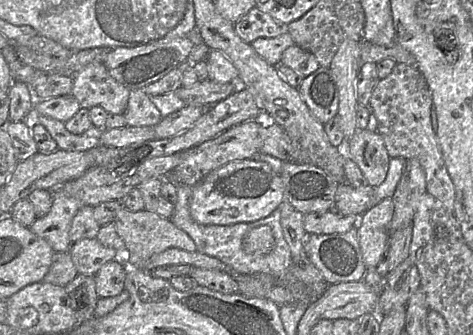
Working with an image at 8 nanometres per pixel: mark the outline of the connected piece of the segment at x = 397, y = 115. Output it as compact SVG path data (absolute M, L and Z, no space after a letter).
M396 63L391 73L379 80L369 101L369 108L377 120L377 133L382 137L390 158L417 159L425 173L427 193L453 211L455 187L448 174L436 133L432 127L432 106L432 95L425 78L417 67L405 63Z

